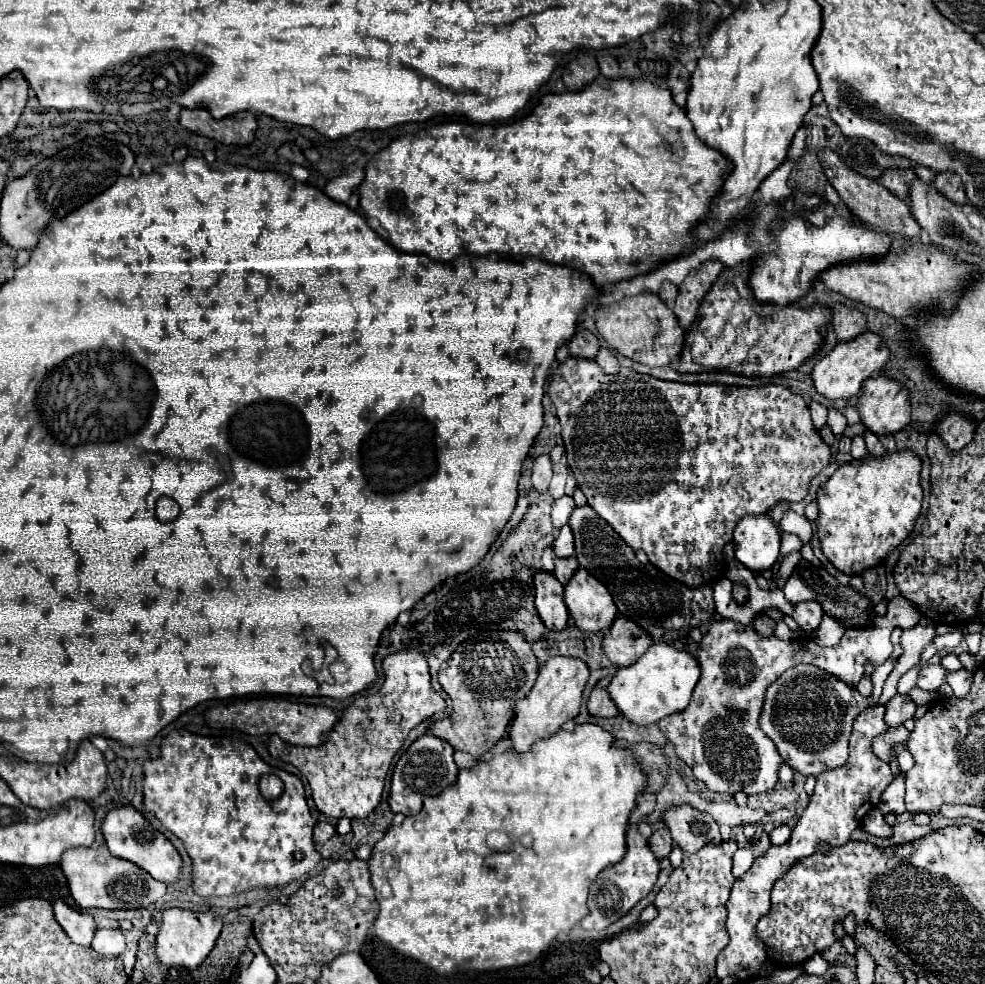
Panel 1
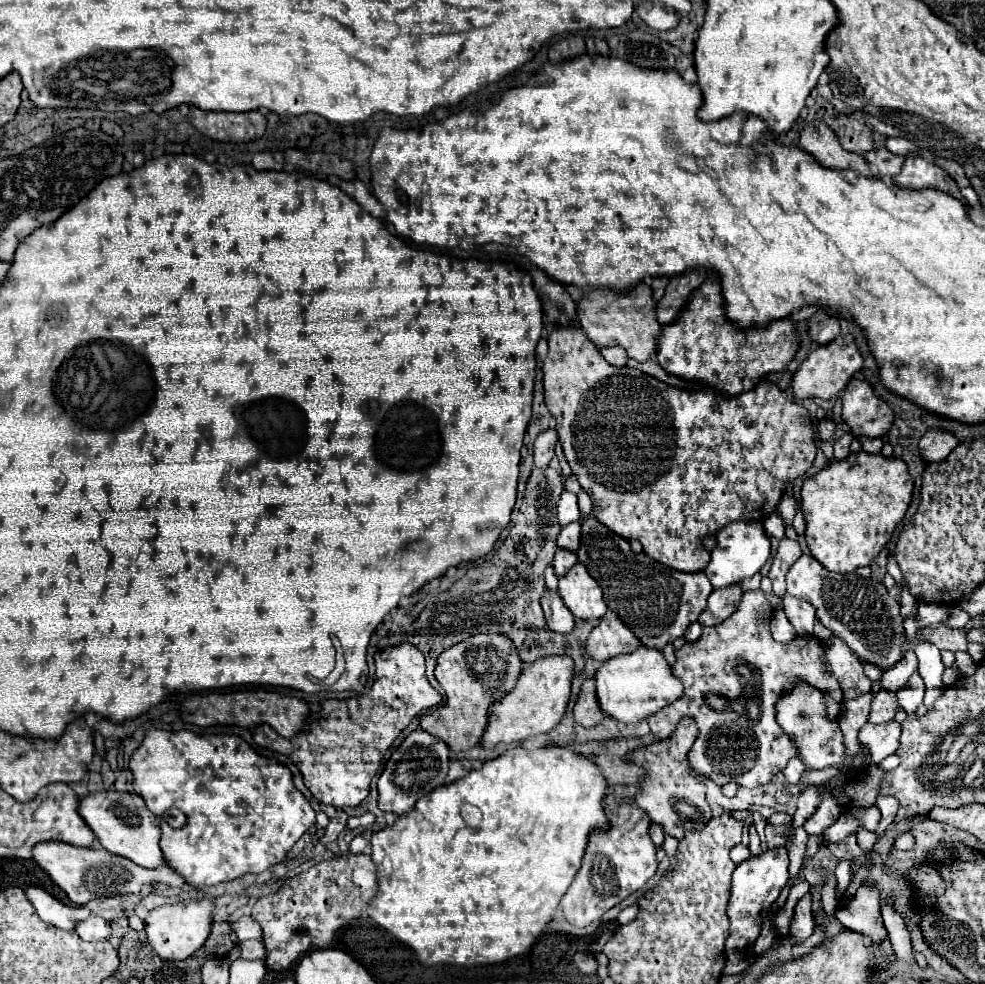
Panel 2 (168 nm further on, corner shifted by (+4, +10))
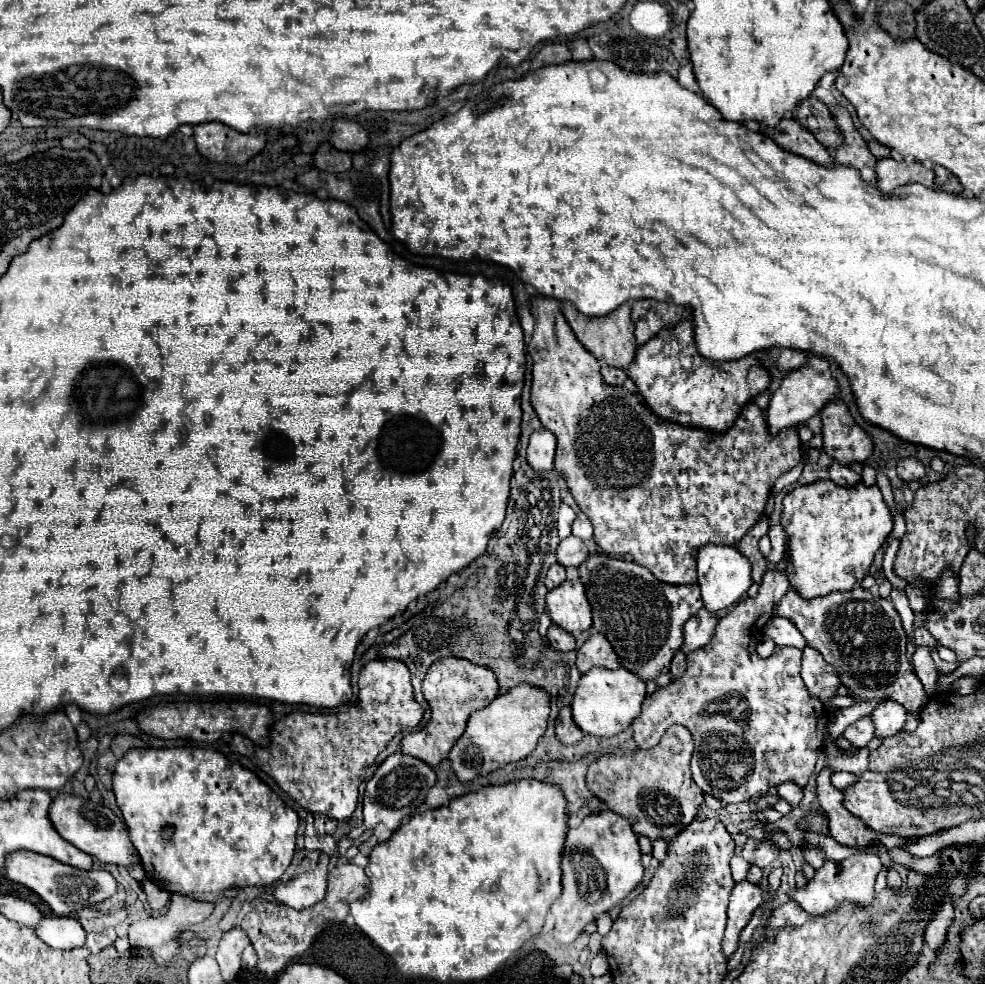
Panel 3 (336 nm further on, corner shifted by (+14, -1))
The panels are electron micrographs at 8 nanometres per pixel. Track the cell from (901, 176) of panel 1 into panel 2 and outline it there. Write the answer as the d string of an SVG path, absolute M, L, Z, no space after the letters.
M886 147L872 149L870 153L864 155L864 159L880 173L880 177L884 177L884 175L896 177L902 171L902 165L904 165L904 157L890 153Z

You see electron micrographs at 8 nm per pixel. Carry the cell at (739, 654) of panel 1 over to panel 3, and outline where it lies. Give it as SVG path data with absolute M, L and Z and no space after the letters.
M768 570L762 576L758 596L738 602L732 612L720 618L710 642L688 654L688 668L684 676L676 682L670 682L666 688L656 688L656 692L644 700L640 716L636 716L632 722L634 742L640 750L654 748L672 724L684 726L694 738L694 782L702 792L726 804L738 804L764 796L770 788L776 788L784 782L794 782L796 786L804 788L814 772L818 754L822 752L820 746L824 740L824 730L818 728L820 720L816 716L820 702L810 696L806 684L802 682L800 650L776 648L770 658L760 658L754 648L754 642L758 642L759 635L763 634L766 624L774 616L776 602L784 596L784 592L788 592L788 588L790 584L786 580L786 572Z

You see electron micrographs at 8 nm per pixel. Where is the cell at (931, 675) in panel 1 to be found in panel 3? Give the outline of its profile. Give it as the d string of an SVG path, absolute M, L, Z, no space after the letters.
M888 700L872 710L870 720L874 724L874 736L884 740L902 730L902 726L906 722L906 712L904 712L904 708L900 708L898 704L892 704Z

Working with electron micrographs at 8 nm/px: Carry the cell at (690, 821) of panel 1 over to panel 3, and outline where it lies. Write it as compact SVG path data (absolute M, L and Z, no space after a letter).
M672 726L656 748L614 750L590 762L586 772L588 790L612 812L628 818L636 834L648 836L650 840L670 840L696 818L696 810L704 800L690 772L692 750L694 742L690 732L684 726Z

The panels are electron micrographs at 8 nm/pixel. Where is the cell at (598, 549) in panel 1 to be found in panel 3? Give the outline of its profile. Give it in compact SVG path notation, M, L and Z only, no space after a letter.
M594 554L578 568L592 606L594 630L604 634L620 658L620 664L634 672L640 680L650 682L670 670L670 660L682 644L682 628L700 606L698 584L672 586L656 580L646 568Z

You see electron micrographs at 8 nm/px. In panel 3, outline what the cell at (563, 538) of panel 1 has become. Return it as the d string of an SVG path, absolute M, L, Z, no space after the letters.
M570 536L570 538L564 538L558 546L558 562L566 568L566 566L574 566L578 568L586 558L588 558L590 550L588 550L588 544L584 544L580 538L576 536Z

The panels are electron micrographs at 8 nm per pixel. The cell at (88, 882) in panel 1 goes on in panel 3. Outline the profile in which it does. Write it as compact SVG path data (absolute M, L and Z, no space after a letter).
M18 850L6 856L6 878L36 892L58 916L72 916L78 908L94 906L116 894L116 880L106 870L76 870L54 858Z

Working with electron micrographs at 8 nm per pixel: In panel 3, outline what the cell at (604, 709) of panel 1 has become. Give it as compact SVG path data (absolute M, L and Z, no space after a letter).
M564 706L556 718L556 738L562 744L576 744L584 738L584 734L580 732L580 728L576 728L576 724L572 724L572 710L570 706Z

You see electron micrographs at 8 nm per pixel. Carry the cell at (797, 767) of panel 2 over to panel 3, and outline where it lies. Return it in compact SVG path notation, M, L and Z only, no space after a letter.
M782 784L782 786L778 788L778 796L780 796L782 800L786 800L792 808L796 808L798 802L802 800L802 790L796 788L794 784Z

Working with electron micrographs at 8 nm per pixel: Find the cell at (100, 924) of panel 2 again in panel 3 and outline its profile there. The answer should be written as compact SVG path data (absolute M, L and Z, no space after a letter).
M44 916L36 926L34 926L36 936L48 944L50 948L60 948L60 950L70 950L70 948L80 948L84 946L86 932L80 926L76 918L66 918L66 916Z

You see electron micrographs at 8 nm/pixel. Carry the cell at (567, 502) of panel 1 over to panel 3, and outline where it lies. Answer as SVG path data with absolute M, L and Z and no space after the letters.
M562 504L560 512L558 512L558 534L560 534L560 538L572 536L574 518L576 518L576 512L568 504Z

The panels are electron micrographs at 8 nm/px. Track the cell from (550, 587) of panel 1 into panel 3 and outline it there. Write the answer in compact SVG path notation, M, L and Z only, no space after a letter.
M554 624L548 628L548 640L550 640L550 646L560 650L560 652L570 652L576 648L576 640L572 634L564 632L562 628L556 628Z

